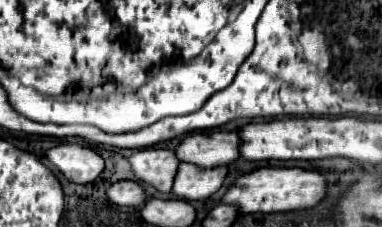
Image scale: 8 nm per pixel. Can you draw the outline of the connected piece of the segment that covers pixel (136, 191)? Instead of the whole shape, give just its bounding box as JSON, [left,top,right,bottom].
[106,181,144,207]

